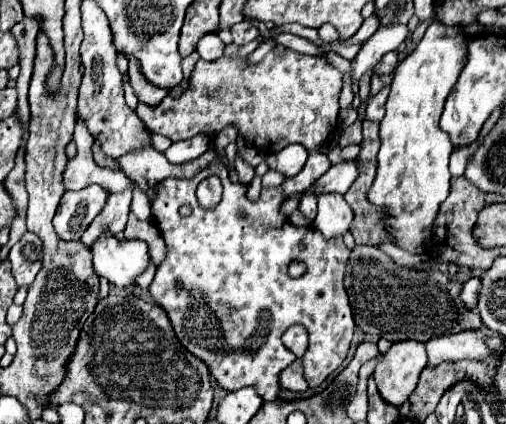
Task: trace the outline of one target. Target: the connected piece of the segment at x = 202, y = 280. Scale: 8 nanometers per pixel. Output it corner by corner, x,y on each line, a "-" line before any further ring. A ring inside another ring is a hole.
218,163
206,169
212,169
208,173
218,175
224,185
222,201
216,205
216,209
202,209
194,195
198,183
206,179
204,171
200,171
192,179
164,179
152,203
152,213
156,215
154,223
158,225
168,247
166,259
156,269
154,281
150,285
154,301
168,313
180,343
184,343
188,351
198,355
208,365
220,387
224,387
226,391
238,391
250,385
264,401
278,399
278,373
296,359
296,355
282,343
282,333
292,325
304,325
308,331
308,349
302,355
304,377
310,387
318,387
346,359
354,335
352,309
348,303
348,293
344,289
350,249
340,237
324,239
324,235
320,235
316,227
294,227
288,217
278,211
280,203
284,201
280,187
262,189
260,199
254,203
246,199
246,185
230,181
228,169
224,165
-
180,205
190,205
192,215
180,217
-
292,261
302,261
306,265
306,273
298,279
288,277
288,267
-
174,281
182,283
180,291
174,289

